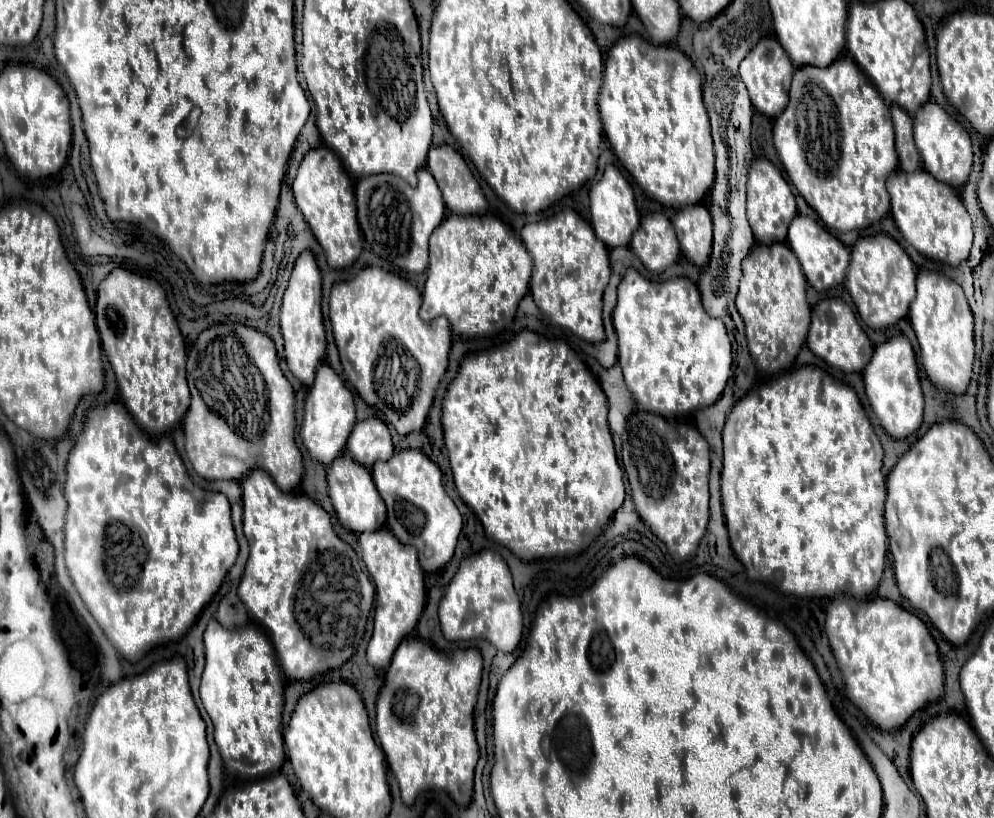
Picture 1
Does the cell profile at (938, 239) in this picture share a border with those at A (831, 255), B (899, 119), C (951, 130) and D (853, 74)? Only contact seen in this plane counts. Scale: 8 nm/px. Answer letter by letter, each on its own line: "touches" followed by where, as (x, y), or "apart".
A: apart
B: touches (907, 170)
C: touches (938, 179)
D: touches (887, 190)

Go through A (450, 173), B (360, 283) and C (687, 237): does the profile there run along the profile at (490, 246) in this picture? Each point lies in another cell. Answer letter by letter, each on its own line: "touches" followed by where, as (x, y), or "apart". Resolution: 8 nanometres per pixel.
A: touches (467, 214)
B: touches (435, 317)
C: apart

